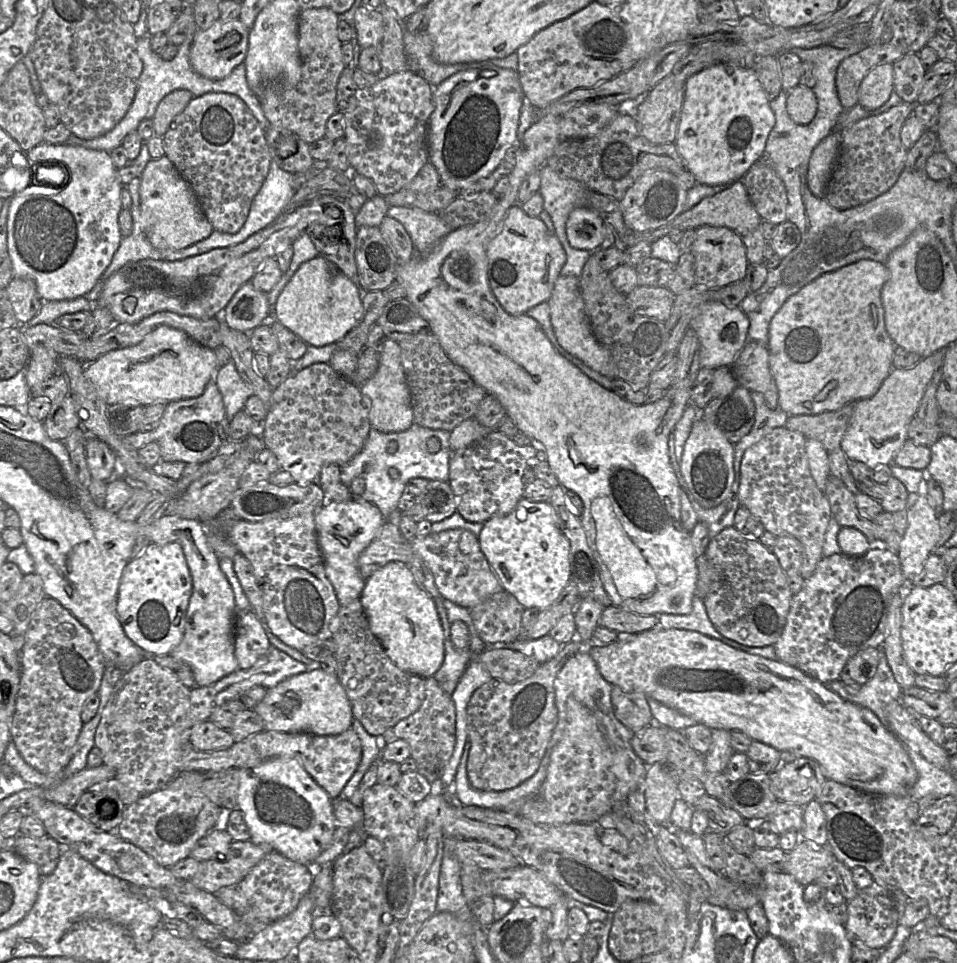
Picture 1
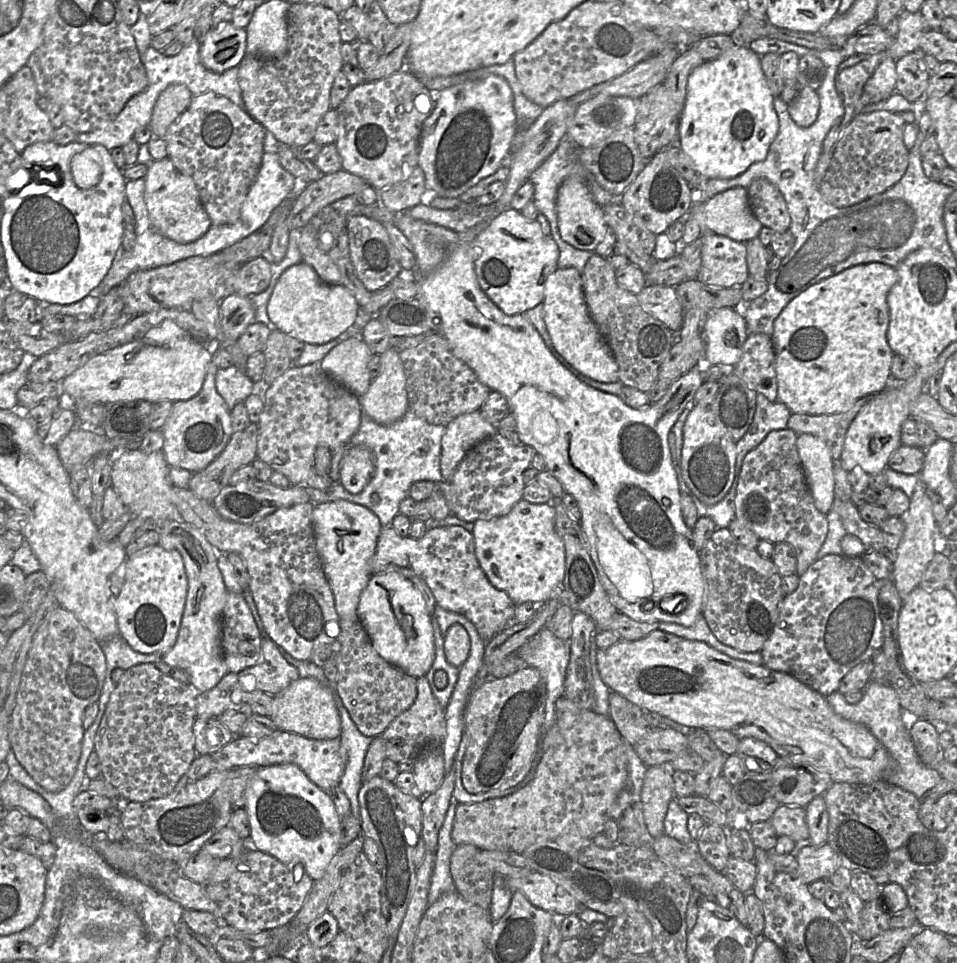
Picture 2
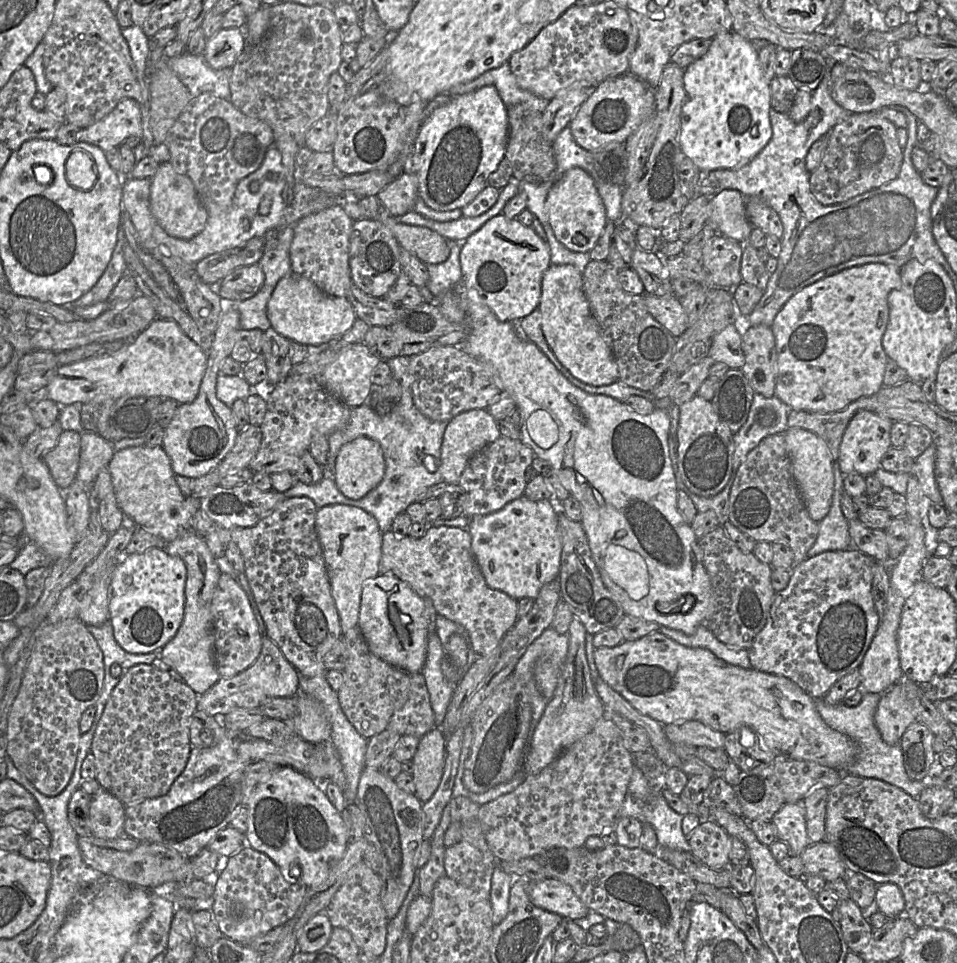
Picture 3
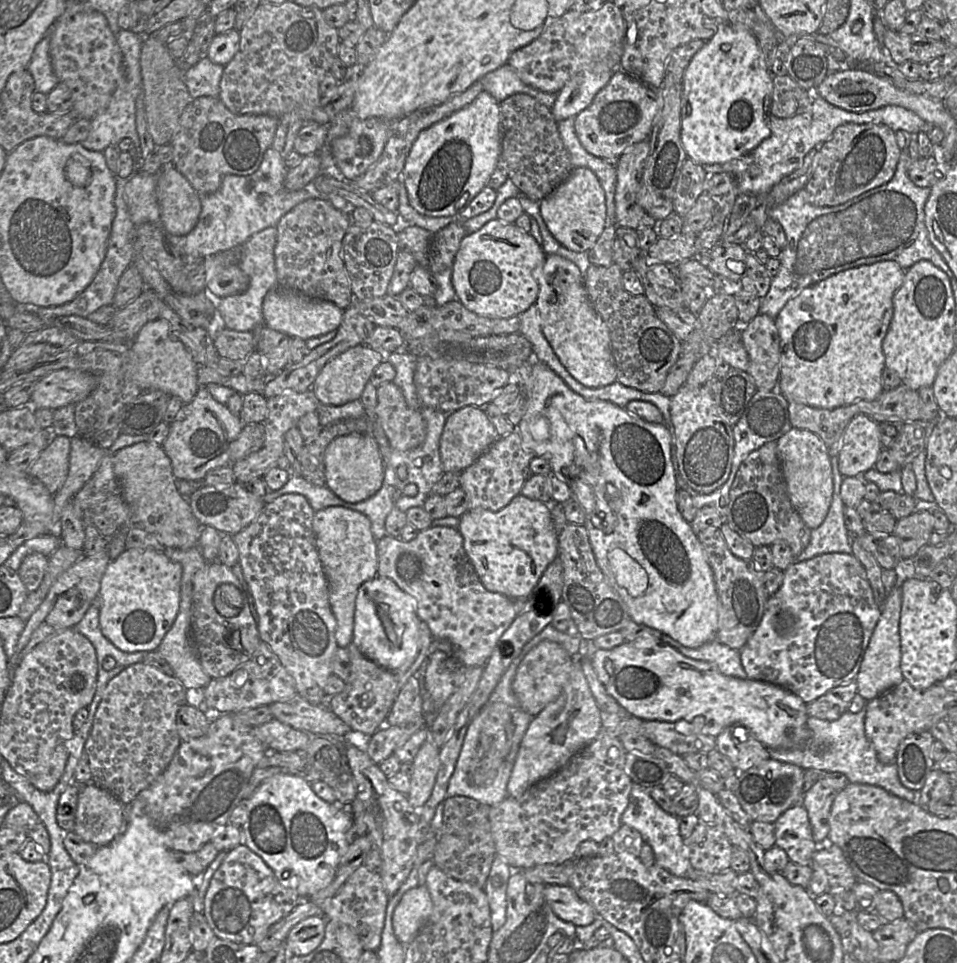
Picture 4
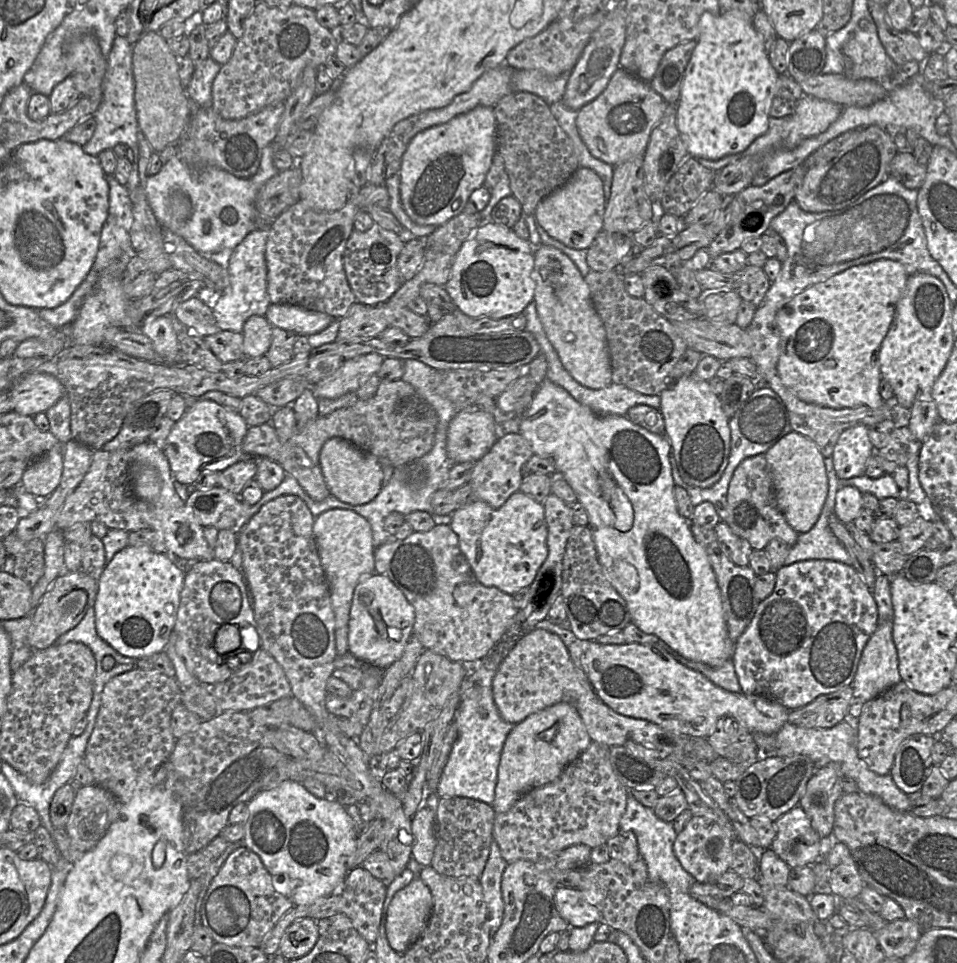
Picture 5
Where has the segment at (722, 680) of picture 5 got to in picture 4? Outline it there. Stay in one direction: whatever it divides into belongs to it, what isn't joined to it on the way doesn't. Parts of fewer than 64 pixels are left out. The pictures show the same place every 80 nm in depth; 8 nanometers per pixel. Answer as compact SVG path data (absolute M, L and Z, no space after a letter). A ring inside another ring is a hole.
M666 634L661 635L661 641L674 647L688 658L714 664L724 675L740 679L747 678L741 664L740 650L728 647L716 638L698 648L685 647Z

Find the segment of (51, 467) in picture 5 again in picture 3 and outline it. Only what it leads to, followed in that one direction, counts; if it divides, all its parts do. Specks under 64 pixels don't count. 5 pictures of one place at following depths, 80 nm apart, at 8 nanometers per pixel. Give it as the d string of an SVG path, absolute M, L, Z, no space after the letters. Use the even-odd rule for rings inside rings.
M65 430L59 436L57 444L42 456L56 485L62 491L76 478L80 459L80 439L80 433Z

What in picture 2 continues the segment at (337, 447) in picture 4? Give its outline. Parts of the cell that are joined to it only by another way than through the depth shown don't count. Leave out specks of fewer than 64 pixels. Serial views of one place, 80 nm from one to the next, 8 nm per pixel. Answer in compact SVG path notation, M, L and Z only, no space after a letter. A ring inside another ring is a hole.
M356 446L341 460L340 484L351 494L360 493L374 472L374 456L364 446Z

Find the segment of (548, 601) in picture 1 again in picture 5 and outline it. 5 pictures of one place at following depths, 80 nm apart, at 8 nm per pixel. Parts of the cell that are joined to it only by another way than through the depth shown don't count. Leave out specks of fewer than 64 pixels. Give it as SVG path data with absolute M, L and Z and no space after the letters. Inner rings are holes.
M520 491L512 494L500 508L493 508L483 501L458 507L451 515L449 526L457 534L460 549L468 560L476 579L483 586L498 588L511 596L522 589L529 589L548 556L548 526L544 506Z

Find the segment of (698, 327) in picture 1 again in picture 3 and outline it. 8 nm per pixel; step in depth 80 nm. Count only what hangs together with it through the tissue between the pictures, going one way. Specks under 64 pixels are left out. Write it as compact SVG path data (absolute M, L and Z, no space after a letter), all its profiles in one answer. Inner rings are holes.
M734 323L719 332L713 340L709 356L715 362L723 362L731 369L741 369L745 364L742 336Z

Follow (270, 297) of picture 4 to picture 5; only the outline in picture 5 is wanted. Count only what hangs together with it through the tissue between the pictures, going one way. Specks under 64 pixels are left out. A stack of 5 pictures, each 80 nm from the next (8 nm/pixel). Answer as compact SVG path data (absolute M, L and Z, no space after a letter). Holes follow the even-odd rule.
M272 304L265 317L273 327L292 331L298 335L310 336L326 329L335 318L291 304Z

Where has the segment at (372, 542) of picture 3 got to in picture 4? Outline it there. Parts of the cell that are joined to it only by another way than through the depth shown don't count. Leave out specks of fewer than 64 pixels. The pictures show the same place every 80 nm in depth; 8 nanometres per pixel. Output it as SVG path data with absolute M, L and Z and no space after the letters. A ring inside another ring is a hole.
M329 506L315 512L312 528L315 546L328 582L330 607L336 619L337 646L347 648L352 642L358 589L362 583L378 574L377 540L372 535L368 517L344 507Z

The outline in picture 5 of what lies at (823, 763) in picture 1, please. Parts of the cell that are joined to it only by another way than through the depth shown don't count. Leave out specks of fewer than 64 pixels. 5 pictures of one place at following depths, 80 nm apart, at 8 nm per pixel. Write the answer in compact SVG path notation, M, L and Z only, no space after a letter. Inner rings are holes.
M591 641L585 644L582 666L597 696L613 711L624 716L650 721L676 734L708 738L715 731L717 721L723 716L735 718L750 732L765 735L777 733L788 722L790 710L779 702L764 696L726 691L702 673L679 663L669 653L669 649L670 647L661 642L603 645Z

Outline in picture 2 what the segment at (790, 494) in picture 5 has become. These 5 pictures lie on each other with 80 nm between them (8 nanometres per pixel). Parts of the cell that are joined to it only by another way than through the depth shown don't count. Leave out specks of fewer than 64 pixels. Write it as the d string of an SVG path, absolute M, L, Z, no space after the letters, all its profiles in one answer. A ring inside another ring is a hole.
M798 434L796 445L814 504L827 515L835 498L834 460L825 442L812 434Z

